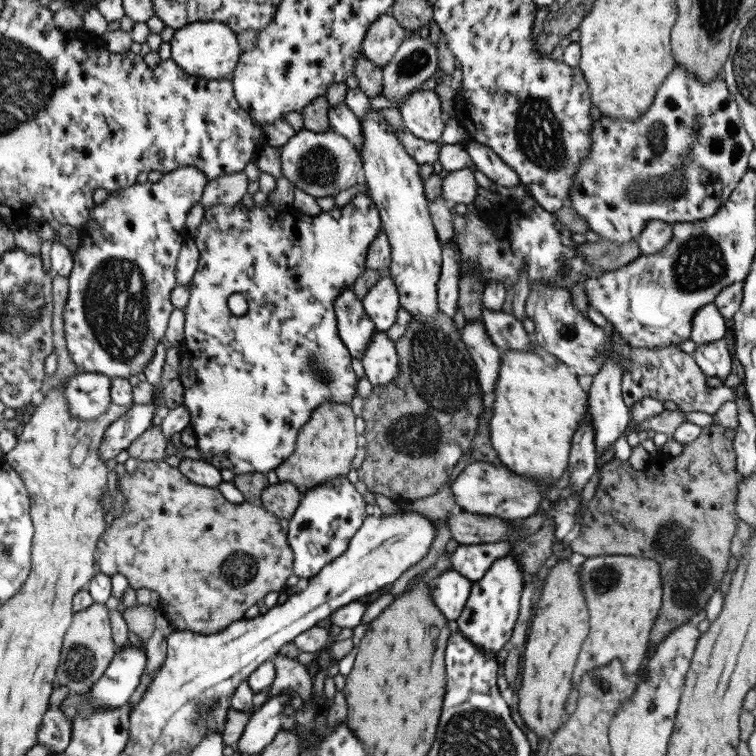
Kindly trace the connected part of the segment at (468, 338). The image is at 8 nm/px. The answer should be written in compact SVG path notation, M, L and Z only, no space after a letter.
M480 320L466 321L462 331L461 338L476 366L480 397L490 401L500 372L502 350L492 342Z

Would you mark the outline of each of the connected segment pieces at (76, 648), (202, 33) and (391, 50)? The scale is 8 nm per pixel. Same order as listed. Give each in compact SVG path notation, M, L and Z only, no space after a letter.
M93 602L86 610L74 613L61 652L61 661L55 674L59 686L66 686L71 693L88 691L104 674L118 648L112 636L110 611L104 603Z
M192 22L175 29L171 44L171 60L186 73L210 80L231 78L243 54L237 41L237 34L222 22Z
M382 14L366 30L366 36L364 36L361 44L362 54L375 66L383 68L395 58L405 36L405 28L392 14Z

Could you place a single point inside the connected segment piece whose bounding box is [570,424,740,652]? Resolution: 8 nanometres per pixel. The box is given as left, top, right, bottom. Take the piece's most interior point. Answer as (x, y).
(681, 511)

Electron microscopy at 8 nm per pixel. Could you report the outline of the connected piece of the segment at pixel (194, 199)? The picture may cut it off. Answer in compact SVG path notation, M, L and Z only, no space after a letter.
M182 167L169 173L163 173L163 178L158 182L146 182L132 184L130 188L120 188L116 192L108 193L108 198L103 204L92 208L92 214L88 218L88 222L80 228L80 241L78 249L74 252L74 268L67 276L69 280L68 298L66 299L66 307L64 307L64 332L70 358L78 366L78 371L82 373L100 373L109 377L130 378L134 374L143 372L144 367L150 362L154 356L155 348L160 340L164 337L168 318L175 306L170 300L170 293L176 287L177 280L175 277L175 266L177 258L181 250L182 244L186 241L186 216L189 210L200 202L203 196L203 190L208 184L208 177L204 172L196 167Z

